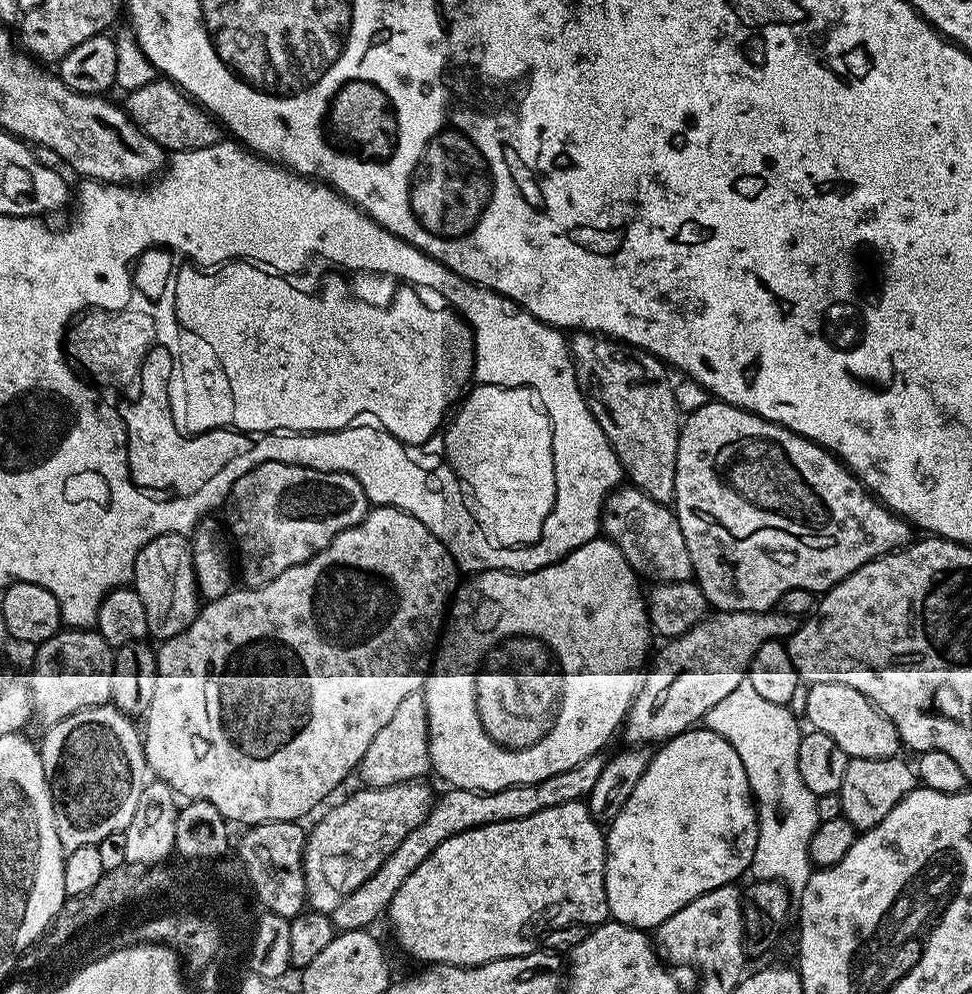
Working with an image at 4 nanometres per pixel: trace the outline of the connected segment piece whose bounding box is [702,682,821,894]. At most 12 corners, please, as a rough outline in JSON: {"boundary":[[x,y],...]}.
{"boundary":[[747,682],[707,712],[760,817],[751,875],[798,894],[821,824],[802,727]]}

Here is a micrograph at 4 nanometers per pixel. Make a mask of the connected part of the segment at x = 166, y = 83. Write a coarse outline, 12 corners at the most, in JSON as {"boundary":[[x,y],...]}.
{"boundary":[[166,78],[127,93],[127,115],[166,152],[220,143],[221,125]]}

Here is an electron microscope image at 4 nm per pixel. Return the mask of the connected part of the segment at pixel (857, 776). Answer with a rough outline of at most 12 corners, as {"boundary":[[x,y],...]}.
{"boundary":[[900,756],[849,759],[843,817],[878,826],[917,784]]}

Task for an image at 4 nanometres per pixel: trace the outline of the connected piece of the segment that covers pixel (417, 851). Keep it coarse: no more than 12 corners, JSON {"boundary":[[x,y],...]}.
{"boundary":[[603,755],[497,792],[449,787],[358,890],[337,933],[371,929],[454,834],[587,801]]}

